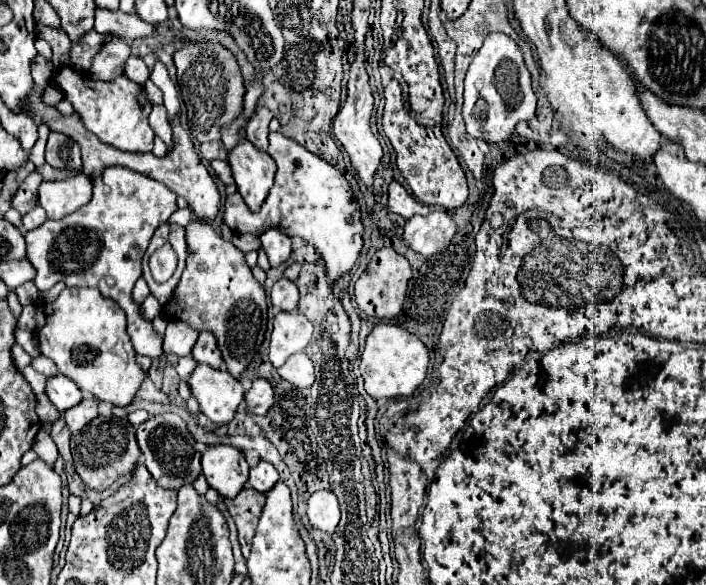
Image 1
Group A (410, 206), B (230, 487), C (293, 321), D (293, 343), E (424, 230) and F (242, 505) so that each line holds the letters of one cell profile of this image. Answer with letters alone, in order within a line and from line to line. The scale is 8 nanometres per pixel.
A
B
C D
E
F

